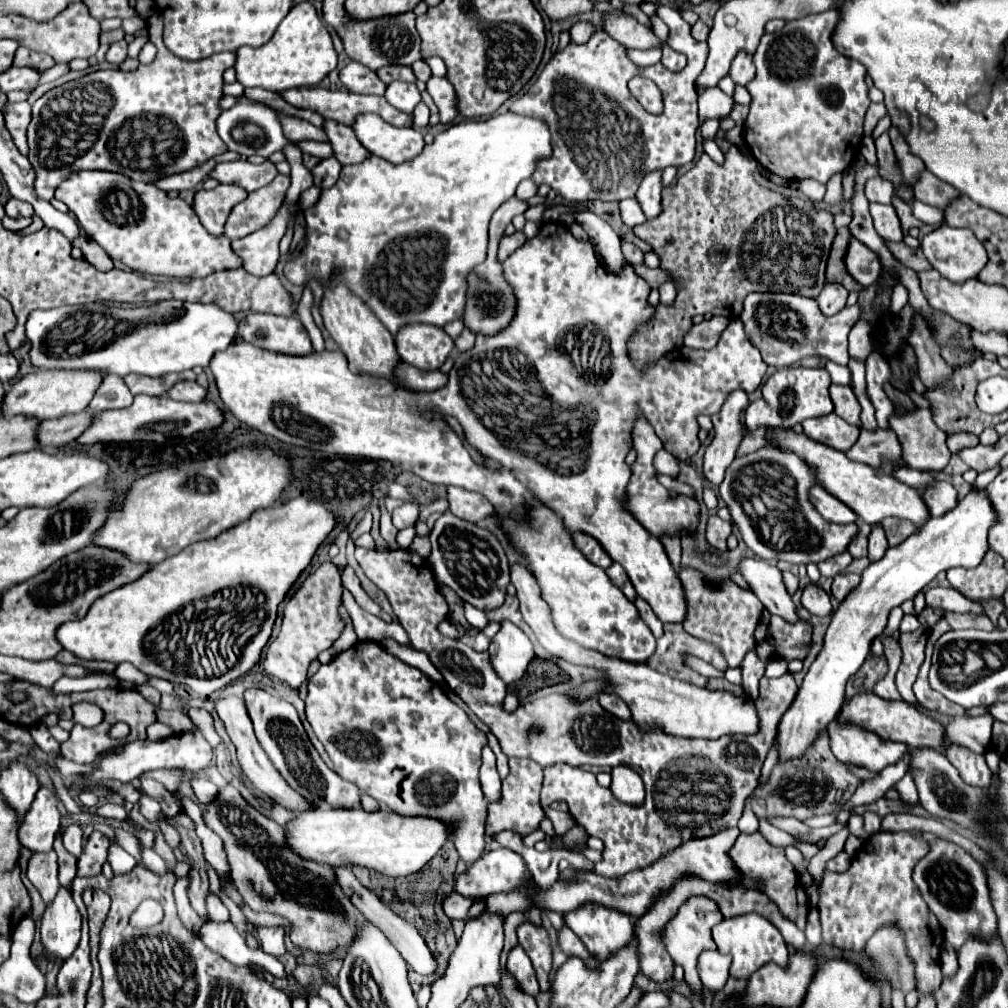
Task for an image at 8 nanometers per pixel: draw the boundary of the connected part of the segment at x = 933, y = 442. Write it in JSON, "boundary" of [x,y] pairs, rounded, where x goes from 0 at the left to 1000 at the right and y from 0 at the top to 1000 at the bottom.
{"boundary":[[[908,405],[898,413],[886,411],[882,421],[894,438],[894,446],[900,462],[910,464],[910,460],[914,462],[916,458],[920,466],[928,466],[928,468],[932,468],[932,460],[939,462],[943,454],[943,448],[938,440],[939,431],[926,419],[922,407]]]}

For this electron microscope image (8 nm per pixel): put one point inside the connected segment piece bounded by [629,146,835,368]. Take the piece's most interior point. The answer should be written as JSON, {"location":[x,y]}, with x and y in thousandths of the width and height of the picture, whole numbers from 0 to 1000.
{"location":[715,234]}

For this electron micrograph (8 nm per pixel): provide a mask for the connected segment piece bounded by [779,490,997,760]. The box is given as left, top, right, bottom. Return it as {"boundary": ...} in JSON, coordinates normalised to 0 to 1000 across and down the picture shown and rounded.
{"boundary":[[[963,486],[949,498],[945,506],[941,506],[941,510],[924,514],[912,524],[912,528],[904,530],[892,542],[880,544],[874,556],[858,563],[854,579],[846,583],[828,605],[816,633],[816,643],[811,655],[805,659],[787,698],[773,716],[775,754],[797,750],[801,740],[811,732],[813,724],[818,724],[820,718],[832,708],[838,696],[838,679],[858,657],[864,637],[876,629],[882,607],[888,601],[894,601],[898,595],[906,595],[932,567],[939,567],[949,562],[971,562],[981,546],[979,530],[987,520],[989,508],[985,506],[977,486]]]}

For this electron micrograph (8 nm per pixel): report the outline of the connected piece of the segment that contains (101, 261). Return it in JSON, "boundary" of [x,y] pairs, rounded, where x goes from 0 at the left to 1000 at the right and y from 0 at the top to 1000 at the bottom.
{"boundary":[[[78,234],[76,238],[72,238],[72,244],[76,244],[82,250],[82,256],[88,258],[96,268],[108,270],[112,266],[112,258],[108,256],[108,252],[104,252],[104,248],[100,248],[100,244],[96,244],[96,240],[92,240],[90,236]]]}

